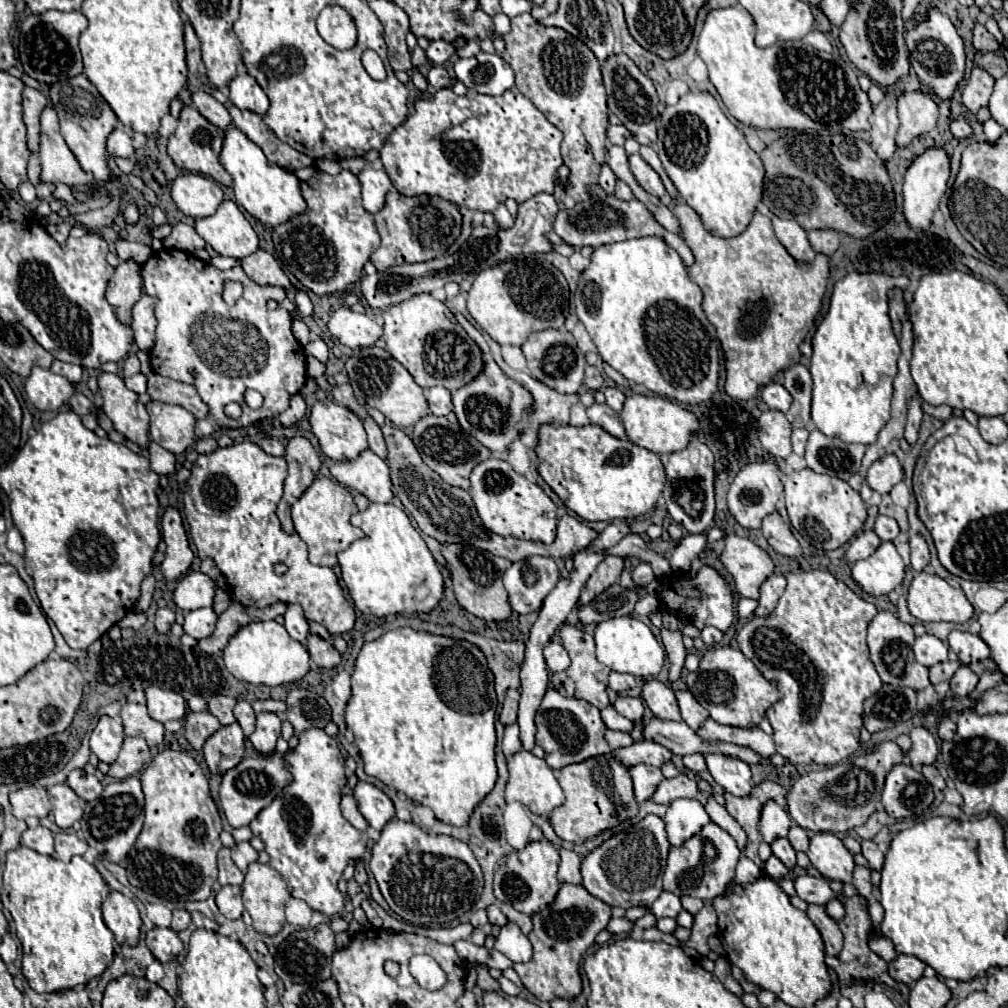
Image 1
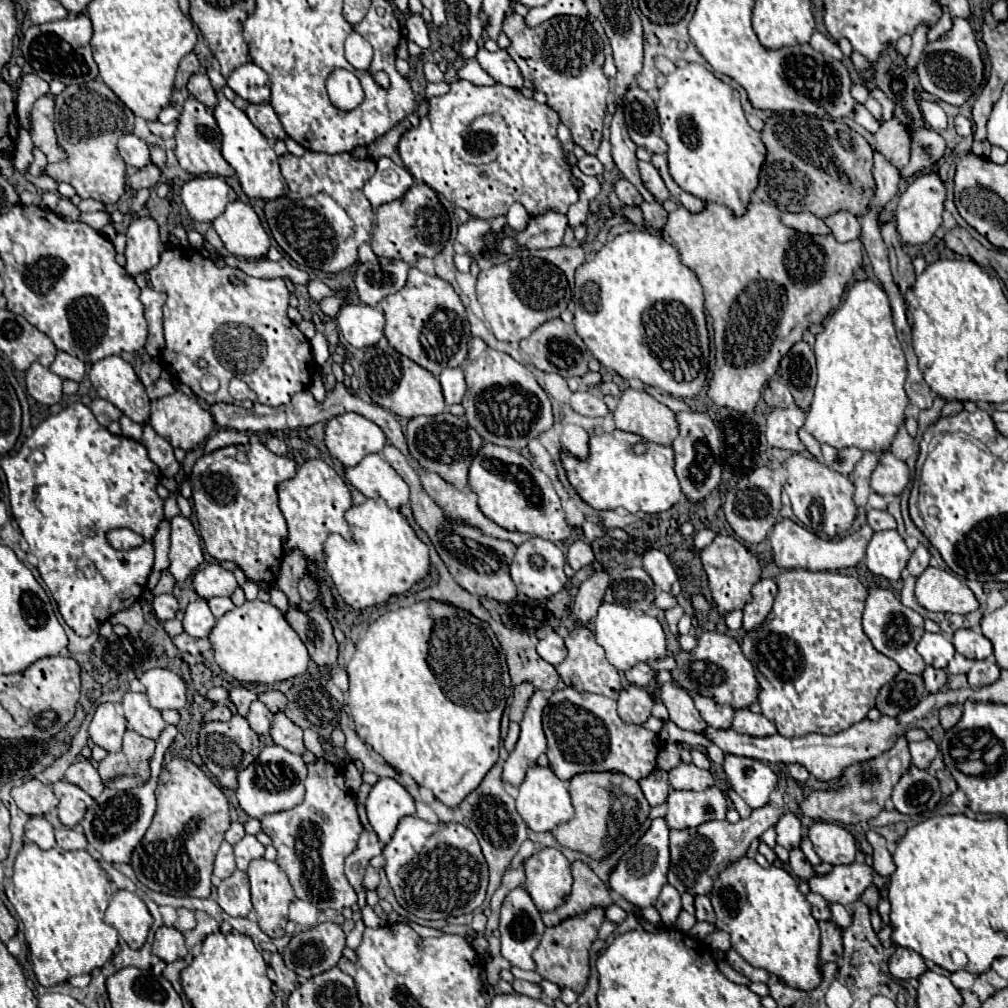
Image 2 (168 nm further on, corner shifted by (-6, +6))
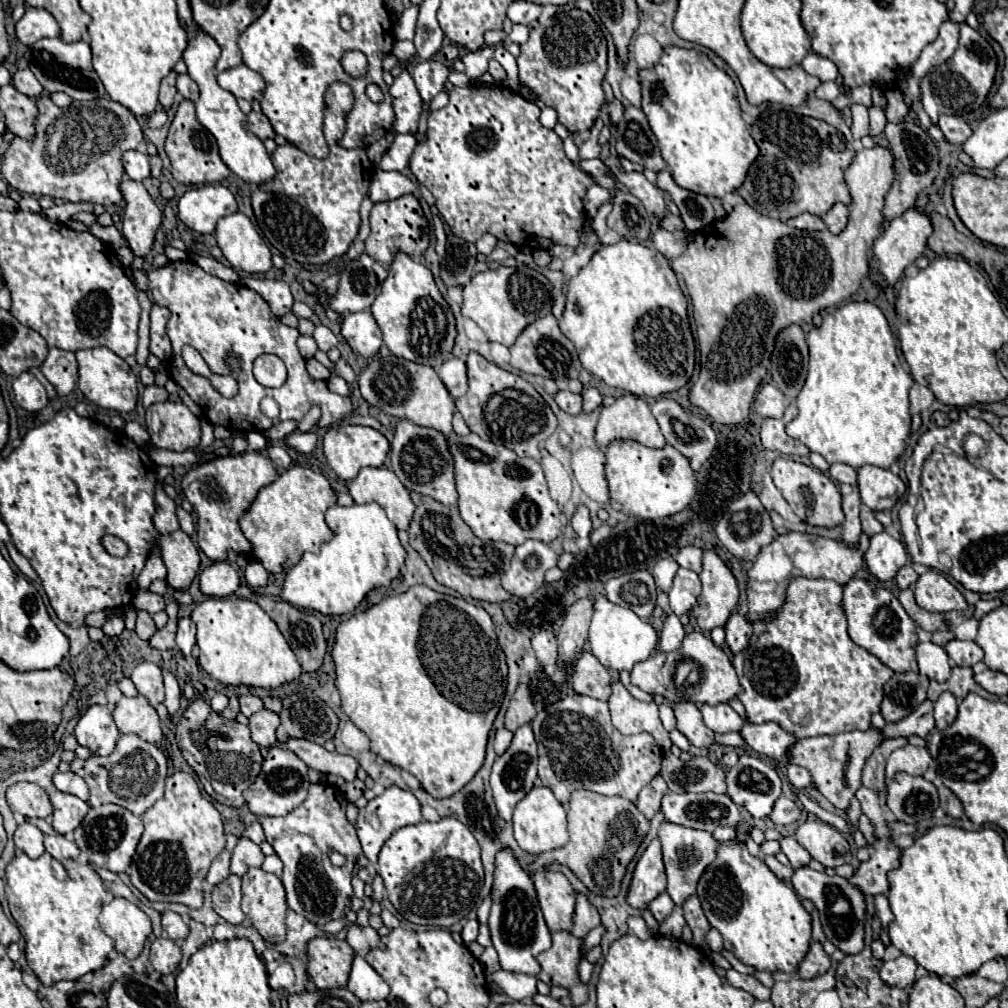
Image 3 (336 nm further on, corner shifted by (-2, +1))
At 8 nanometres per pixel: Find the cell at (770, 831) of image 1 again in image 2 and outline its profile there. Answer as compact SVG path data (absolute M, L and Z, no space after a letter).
M782 814L776 824L776 834L776 842L786 850L792 850L802 842L802 824L794 814Z

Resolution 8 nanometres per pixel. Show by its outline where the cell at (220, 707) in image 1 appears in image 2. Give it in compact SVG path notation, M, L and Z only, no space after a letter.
M232 688L232 690L230 690L230 700L236 704L238 714L240 714L240 716L246 716L250 704L252 704L254 700L258 700L258 696L256 696L252 690L246 690L246 688Z

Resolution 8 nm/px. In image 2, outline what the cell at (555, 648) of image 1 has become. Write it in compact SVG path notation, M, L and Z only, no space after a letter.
M550 632L546 638L542 638L536 646L540 658L544 658L546 662L550 662L552 666L558 666L564 658L566 658L566 650L564 650L564 640L556 634Z

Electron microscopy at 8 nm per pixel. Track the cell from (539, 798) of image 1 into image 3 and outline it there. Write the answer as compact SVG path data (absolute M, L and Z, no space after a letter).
M532 787L528 795L516 805L512 821L514 821L514 839L528 853L538 855L544 851L552 851L556 847L564 847L564 843L568 843L566 811L548 787Z

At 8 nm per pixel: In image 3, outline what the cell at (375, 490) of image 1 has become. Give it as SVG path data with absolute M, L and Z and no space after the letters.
M362 467L358 477L348 483L348 491L356 503L372 503L372 501L378 503L386 511L388 519L398 529L408 529L408 523L414 515L416 505L410 501L406 487L400 483L400 479L396 477L396 473L392 469L388 469L388 467Z

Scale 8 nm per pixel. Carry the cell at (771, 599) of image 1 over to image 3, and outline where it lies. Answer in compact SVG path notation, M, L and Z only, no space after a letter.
M732 613L724 631L726 631L726 643L728 643L730 651L740 653L750 641L752 623L750 623L746 613Z

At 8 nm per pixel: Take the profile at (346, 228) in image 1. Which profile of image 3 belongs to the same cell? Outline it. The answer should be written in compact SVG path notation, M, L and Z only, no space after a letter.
M334 81L330 89L326 91L326 111L324 111L324 135L330 145L330 155L326 159L316 159L306 155L294 145L282 145L278 147L270 157L276 167L276 177L270 183L258 185L252 189L252 207L258 221L258 227L262 229L264 237L270 241L272 247L276 247L284 257L294 259L302 265L322 265L332 261L334 257L340 257L348 251L352 241L358 235L360 229L360 203L364 195L368 193L368 179L374 173L372 163L366 157L364 149L344 149L338 145L338 141L344 135L346 129L346 115L352 111L354 105L354 91L344 81Z

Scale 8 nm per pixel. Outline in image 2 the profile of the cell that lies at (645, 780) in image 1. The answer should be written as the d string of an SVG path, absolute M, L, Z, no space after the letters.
M654 770L648 778L640 780L640 788L648 800L650 806L658 806L666 802L670 784L668 784L668 774L664 770Z

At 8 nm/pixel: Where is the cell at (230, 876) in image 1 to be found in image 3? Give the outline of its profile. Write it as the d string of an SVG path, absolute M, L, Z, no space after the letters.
M224 849L224 851L222 851L222 853L212 861L212 867L210 867L210 871L208 871L206 881L208 881L208 883L212 883L212 885L222 883L222 881L230 875L228 865L230 865L230 851L226 851L226 849Z

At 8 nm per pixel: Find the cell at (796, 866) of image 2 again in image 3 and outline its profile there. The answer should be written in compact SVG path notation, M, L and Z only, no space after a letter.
M800 867L794 869L792 879L790 879L794 891L804 897L810 899L818 911L820 911L820 921L822 921L822 929L826 933L826 937L844 953L856 953L862 951L864 947L864 913L866 913L866 905L864 905L864 895L860 893L860 889L852 887L844 877L830 877L826 873L818 873L810 867Z

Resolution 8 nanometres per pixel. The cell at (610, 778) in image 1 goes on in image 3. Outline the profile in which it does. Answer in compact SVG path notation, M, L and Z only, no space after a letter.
M578 789L570 795L566 813L570 841L560 849L538 855L528 871L535 872L543 866L562 863L568 865L582 879L588 891L604 897L618 895L626 865L636 855L644 835L650 829L650 821L638 811L632 801L622 797L606 797L586 789Z

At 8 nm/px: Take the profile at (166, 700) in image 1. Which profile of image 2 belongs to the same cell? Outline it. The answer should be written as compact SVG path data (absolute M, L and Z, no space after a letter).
M168 668L146 670L140 680L146 686L146 696L154 708L180 710L186 704L186 684Z

